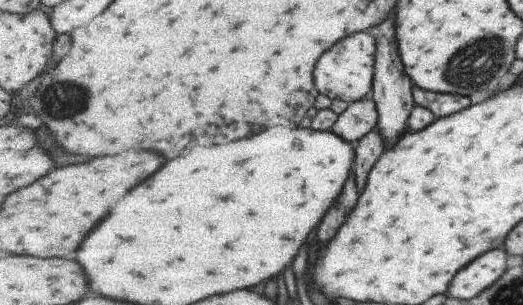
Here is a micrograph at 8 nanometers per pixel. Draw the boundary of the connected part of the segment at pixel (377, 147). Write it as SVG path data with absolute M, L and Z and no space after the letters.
M378 127L372 130L372 132L369 132L366 138L359 140L356 145L357 160L354 174L357 176L357 185L362 190L362 188L366 188L372 168L376 166L376 162L382 158L387 148L384 136L380 134Z

